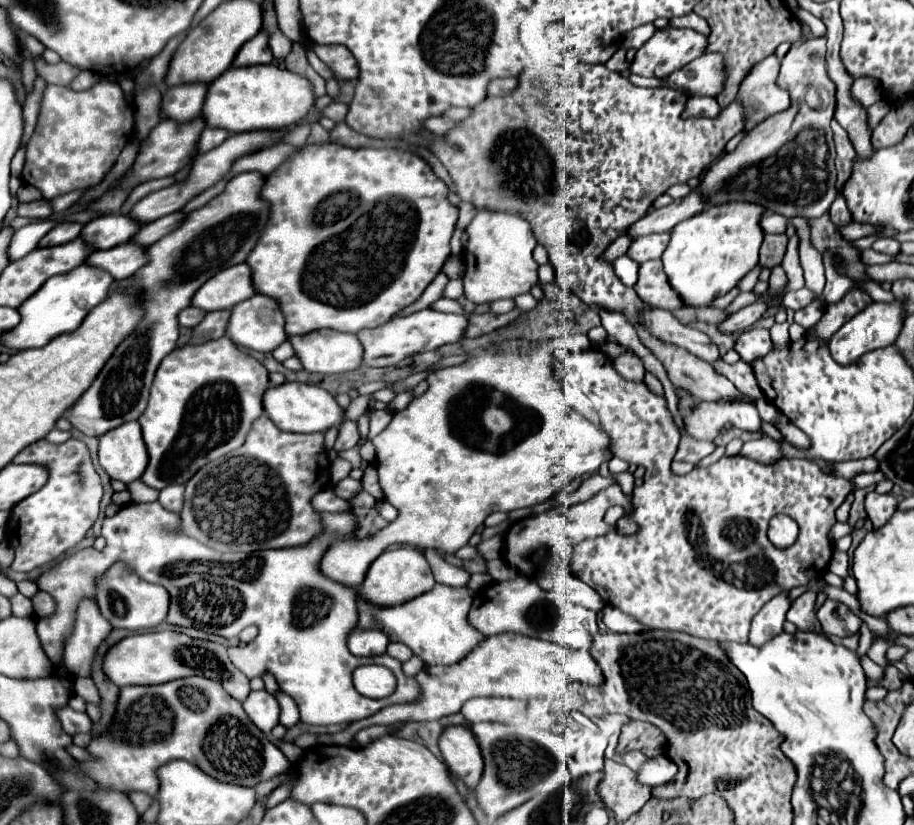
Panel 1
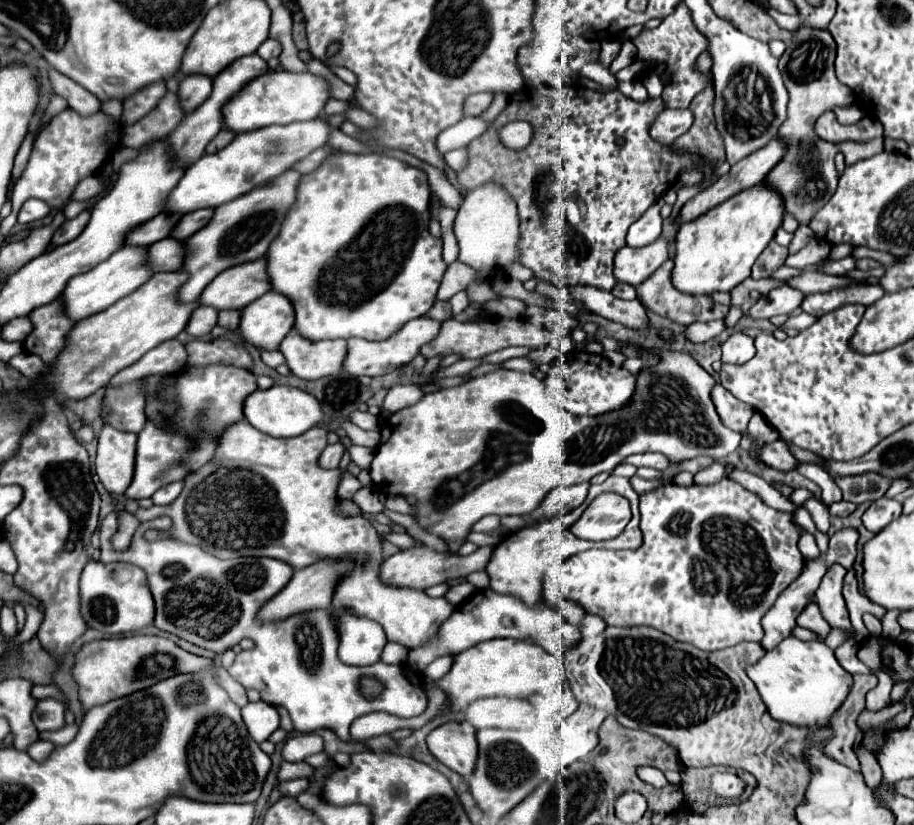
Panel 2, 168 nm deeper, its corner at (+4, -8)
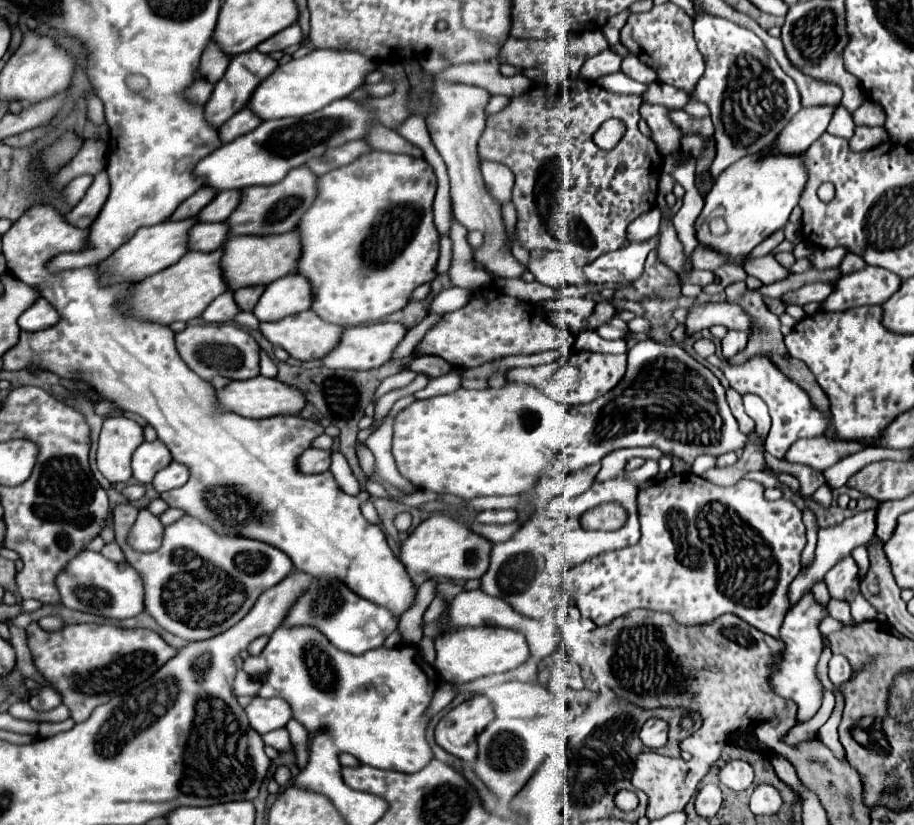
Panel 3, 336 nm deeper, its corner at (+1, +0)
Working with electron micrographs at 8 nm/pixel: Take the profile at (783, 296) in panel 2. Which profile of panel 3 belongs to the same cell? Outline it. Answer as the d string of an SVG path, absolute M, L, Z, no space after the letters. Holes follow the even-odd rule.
M812 282L812 284L804 284L798 290L790 290L786 294L780 296L780 300L784 304L808 304L808 302L822 302L828 294L830 288L834 286L834 282Z

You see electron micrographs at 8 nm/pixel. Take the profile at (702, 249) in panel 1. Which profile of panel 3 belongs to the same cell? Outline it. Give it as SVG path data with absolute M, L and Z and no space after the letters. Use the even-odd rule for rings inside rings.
M754 154L746 156L746 160L738 160L734 168L722 172L704 198L704 208L694 222L698 242L728 258L750 254L762 240L784 228L792 208L798 204L806 180L806 168L796 154L776 154L764 160L758 160L758 154ZM716 222L724 222L726 230L720 232Z

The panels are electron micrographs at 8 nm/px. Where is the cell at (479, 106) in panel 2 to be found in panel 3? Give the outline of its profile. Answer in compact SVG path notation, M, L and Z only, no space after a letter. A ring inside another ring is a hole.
M434 82L432 92L434 92L436 110L428 116L426 124L436 150L440 152L440 156L448 166L454 216L468 230L484 230L486 234L486 244L474 254L474 260L478 260L486 270L494 272L500 278L518 278L524 272L524 266L510 252L504 250L506 232L504 232L502 214L498 204L488 194L480 174L478 140L484 132L484 124L486 124L484 108L490 100L490 94L478 86L446 84L446 82Z

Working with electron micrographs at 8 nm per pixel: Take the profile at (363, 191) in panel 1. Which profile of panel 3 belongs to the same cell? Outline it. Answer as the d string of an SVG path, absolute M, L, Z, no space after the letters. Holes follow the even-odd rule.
M368 152L354 162L318 176L318 196L304 212L296 230L300 234L300 258L296 272L302 274L314 294L312 308L322 320L340 326L358 326L382 320L402 310L412 292L432 282L438 272L438 230L434 226L432 202L436 194L436 176L422 158L390 152Z

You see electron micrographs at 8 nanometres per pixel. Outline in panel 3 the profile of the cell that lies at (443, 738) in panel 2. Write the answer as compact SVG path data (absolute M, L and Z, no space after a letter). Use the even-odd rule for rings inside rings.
M474 696L454 710L450 710L436 726L434 738L436 744L442 746L448 754L454 754L462 760L474 760L478 746L476 736L478 728L486 728L486 724L494 718L492 708L484 696Z

